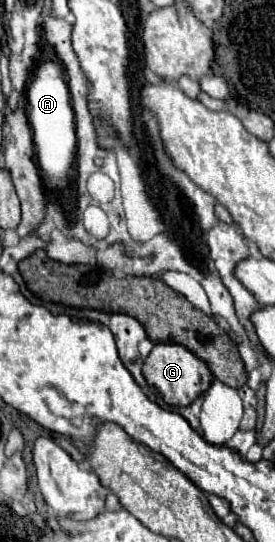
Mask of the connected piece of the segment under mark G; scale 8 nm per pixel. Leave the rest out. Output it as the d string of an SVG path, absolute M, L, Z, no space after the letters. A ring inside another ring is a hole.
M155 344L151 354L143 364L143 376L149 386L157 390L157 394L175 408L189 406L197 396L201 396L213 382L213 374L203 360L191 354L187 348L179 344Z

